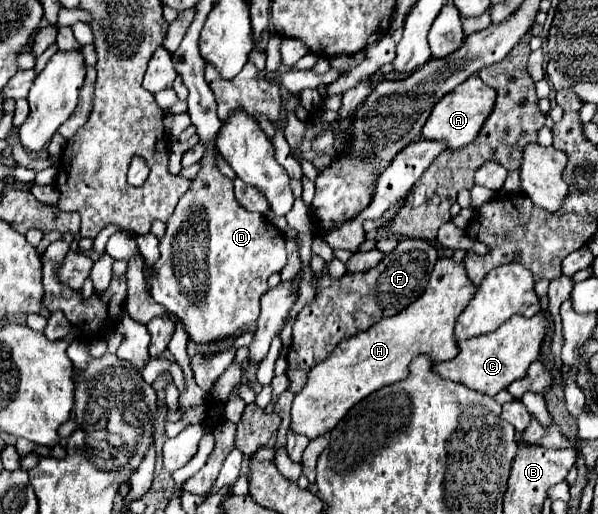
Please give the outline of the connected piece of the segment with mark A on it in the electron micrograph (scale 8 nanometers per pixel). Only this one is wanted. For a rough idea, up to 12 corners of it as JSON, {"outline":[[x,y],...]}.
{"outline":[[477,75],[433,107],[421,135],[461,149],[495,105]]}

